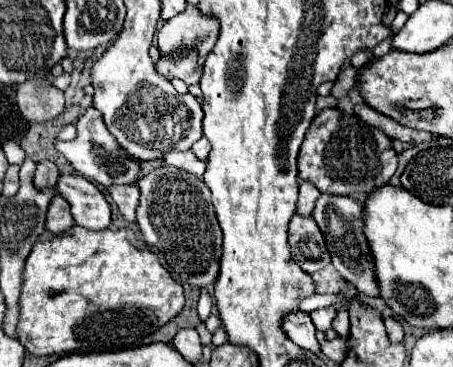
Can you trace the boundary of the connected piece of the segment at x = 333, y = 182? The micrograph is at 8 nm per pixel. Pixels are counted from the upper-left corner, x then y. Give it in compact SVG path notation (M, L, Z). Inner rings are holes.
M323 109L315 115L305 133L299 151L299 177L303 181L311 181L323 193L357 195L357 201L363 201L363 195L387 183L397 169L397 153L391 139L383 131L375 131L371 145L365 145L371 125L357 119L357 115L343 113L341 109Z

